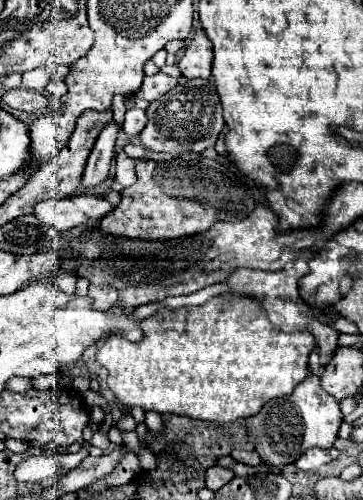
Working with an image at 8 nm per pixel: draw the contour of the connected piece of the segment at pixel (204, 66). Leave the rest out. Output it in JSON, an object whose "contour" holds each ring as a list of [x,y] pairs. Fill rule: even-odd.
{"contour":[[[197,29],[189,47],[185,49],[185,53],[179,61],[179,69],[187,79],[195,79],[195,77],[209,79],[211,77],[211,61],[213,61],[211,41],[203,29]]]}

